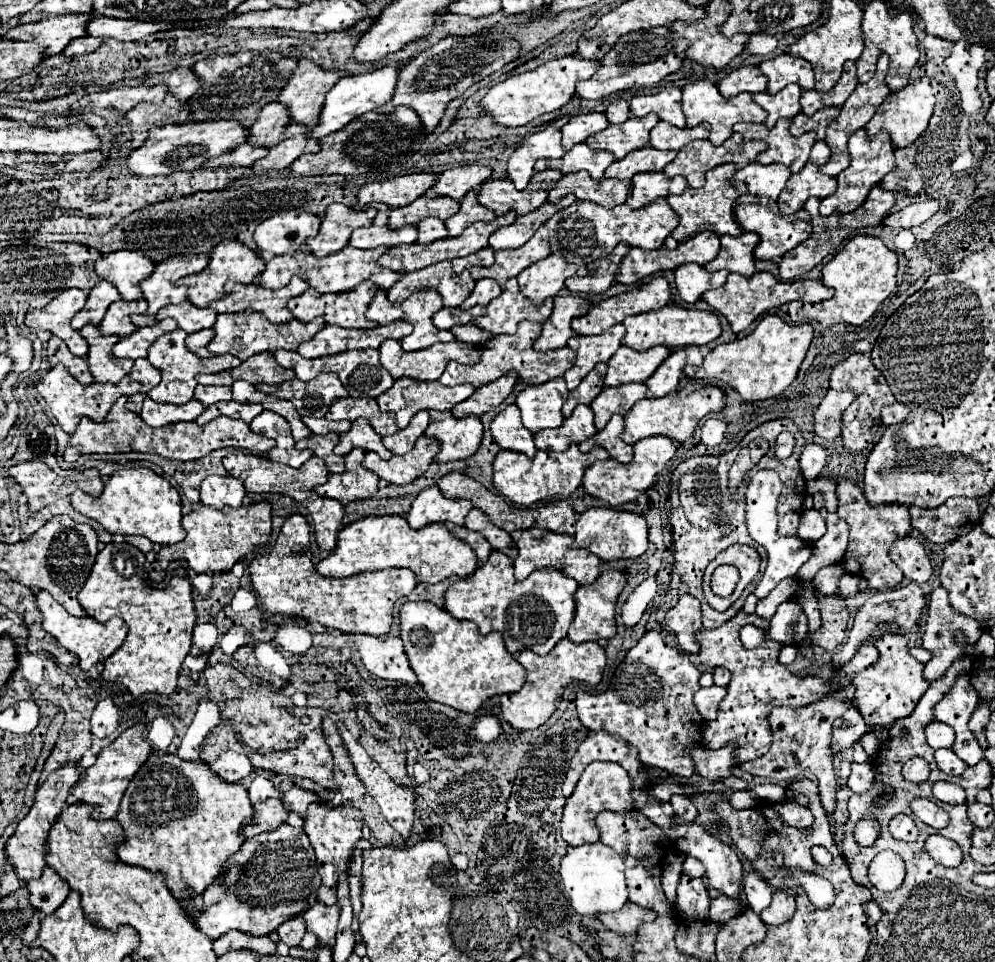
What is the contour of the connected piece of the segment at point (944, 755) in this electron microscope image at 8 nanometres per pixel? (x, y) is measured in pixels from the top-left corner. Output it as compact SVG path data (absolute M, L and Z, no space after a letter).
M938 749L934 753L934 761L936 761L936 767L948 775L962 775L964 769L968 767L952 749Z

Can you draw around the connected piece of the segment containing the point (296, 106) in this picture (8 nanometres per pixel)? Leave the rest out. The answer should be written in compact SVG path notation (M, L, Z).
M300 59L298 69L280 93L280 103L288 107L294 123L314 127L318 125L326 93L346 75L348 73L318 69L318 65L312 65L308 59Z

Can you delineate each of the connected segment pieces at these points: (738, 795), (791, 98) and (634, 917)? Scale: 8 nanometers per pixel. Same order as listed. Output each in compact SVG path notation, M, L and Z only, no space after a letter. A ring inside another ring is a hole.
M750 789L734 791L730 795L730 803L734 805L734 809L748 809L750 805L758 805L760 803L760 797L754 791L750 791Z
M790 83L780 93L776 93L776 95L770 95L766 91L764 93L756 93L754 101L762 109L768 111L766 125L774 127L780 117L792 119L792 117L796 117L802 111L802 107L800 107L800 95L802 95L802 89L798 85L794 85L794 83Z
M626 903L620 911L616 913L602 913L598 915L602 925L614 933L630 933L634 935L638 925L644 921L654 921L656 913L650 909L644 909L636 903Z

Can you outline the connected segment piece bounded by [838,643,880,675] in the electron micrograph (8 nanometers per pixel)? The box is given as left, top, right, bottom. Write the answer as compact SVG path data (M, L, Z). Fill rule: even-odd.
M864 643L858 653L844 665L844 669L838 669L838 673L844 673L844 675L852 675L852 673L858 673L866 667L870 667L872 663L878 661L878 649L872 645L872 643Z

